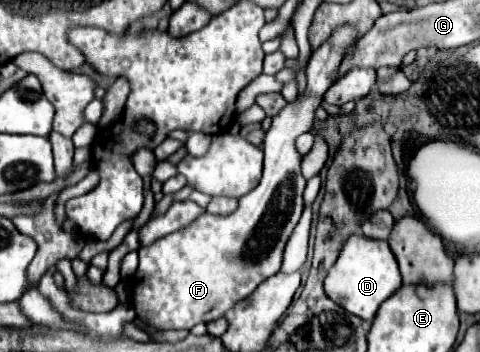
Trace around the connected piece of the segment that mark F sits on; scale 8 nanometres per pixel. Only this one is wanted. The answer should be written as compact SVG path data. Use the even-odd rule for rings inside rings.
M348 26L338 28L326 44L322 44L318 50L312 52L312 58L306 66L308 84L306 84L304 94L298 96L294 102L288 102L282 108L282 112L272 118L272 126L266 132L264 146L262 146L262 150L264 150L262 180L252 192L248 192L240 198L240 204L232 214L228 214L228 216L204 214L190 226L186 226L178 232L172 232L160 240L156 240L154 244L140 246L140 250L138 250L140 266L138 266L136 274L132 276L132 306L144 322L154 326L156 330L192 330L200 322L204 322L204 324L214 322L218 318L224 318L224 314L228 310L232 310L236 306L236 302L248 298L258 288L260 282L264 282L266 278L274 276L280 270L288 236L296 228L296 224L302 216L302 206L304 206L302 192L304 192L306 180L300 172L302 156L296 150L296 138L312 128L314 116L316 116L316 110L320 108L324 92L338 78L338 68L340 68L340 60L344 56L344 46L352 38L354 38L354 28L348 28Z

